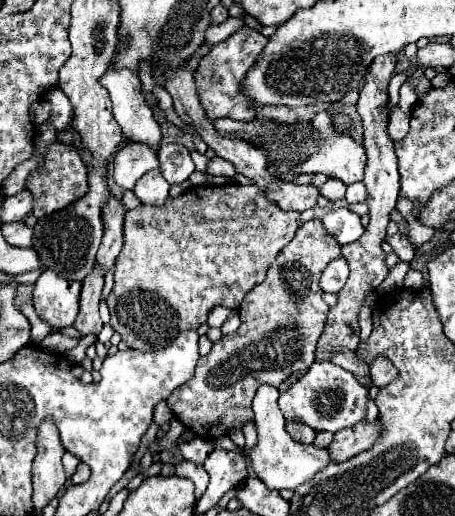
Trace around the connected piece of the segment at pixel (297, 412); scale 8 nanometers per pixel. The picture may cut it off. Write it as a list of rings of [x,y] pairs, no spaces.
[[[315,360],[307,374],[303,374],[287,392],[279,396],[279,410],[287,420],[303,422],[315,432],[339,432],[351,428],[365,418],[367,388],[355,380],[355,376],[327,360]]]

